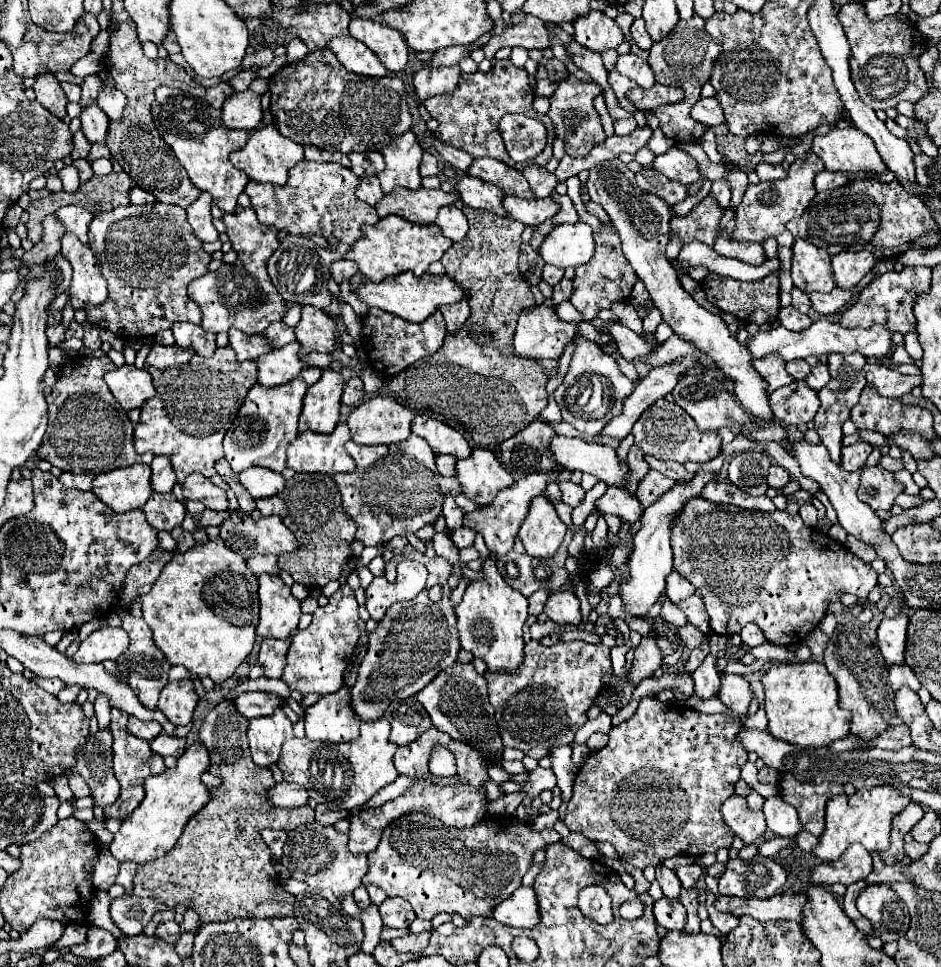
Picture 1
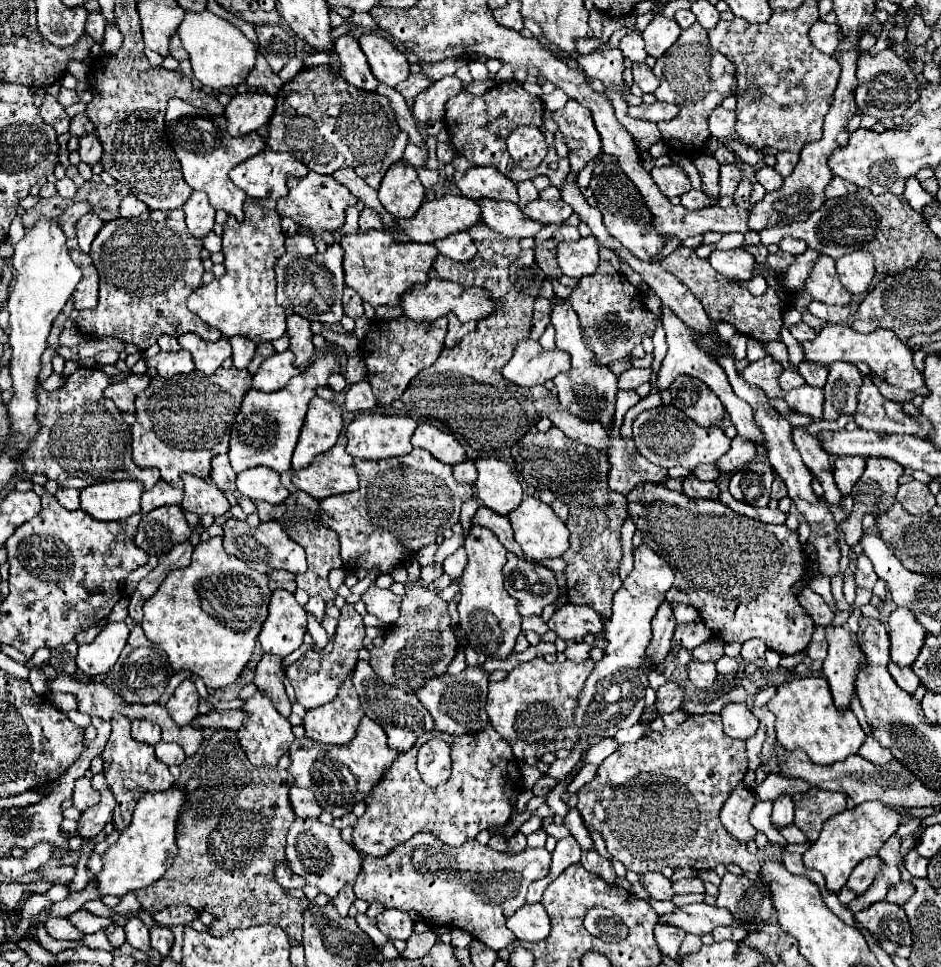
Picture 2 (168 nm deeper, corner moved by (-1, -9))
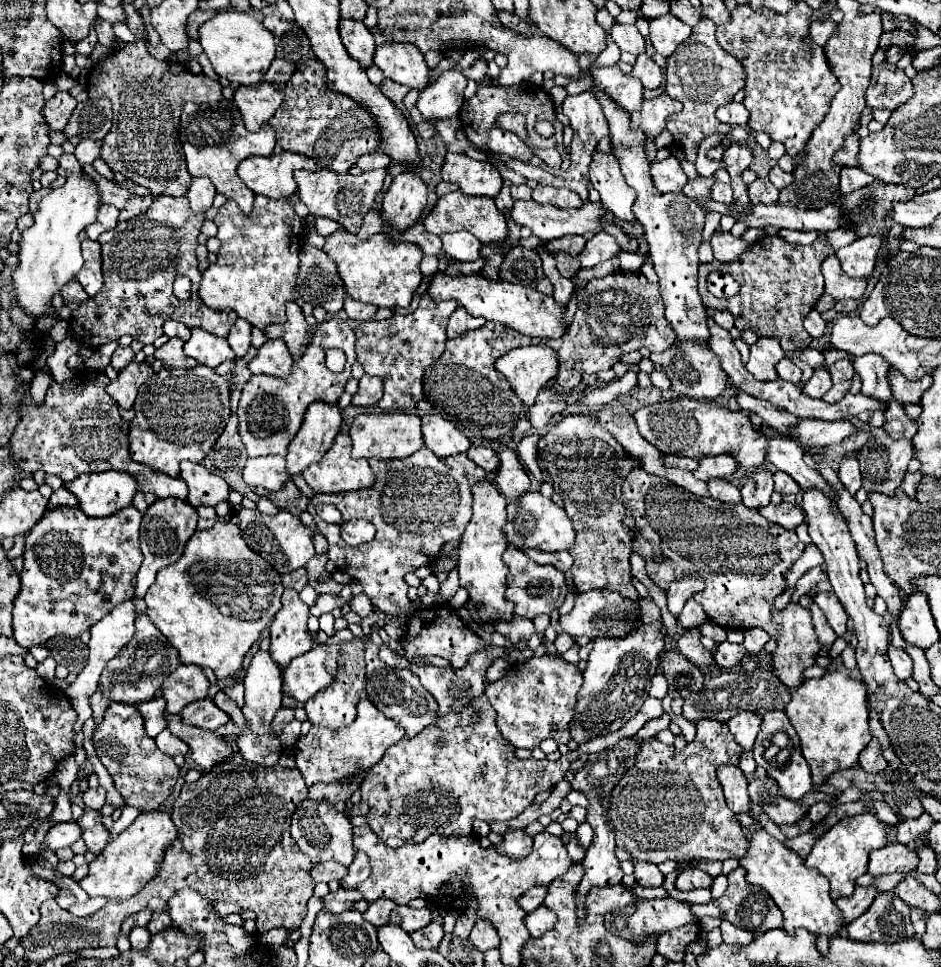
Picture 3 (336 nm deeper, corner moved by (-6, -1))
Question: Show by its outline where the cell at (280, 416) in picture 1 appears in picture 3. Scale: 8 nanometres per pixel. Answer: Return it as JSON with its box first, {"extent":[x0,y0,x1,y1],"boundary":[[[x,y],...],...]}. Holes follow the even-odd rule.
{"extent":[236,319,356,457],"boundary":[[[330,319],[318,323],[312,341],[308,349],[304,351],[304,357],[296,359],[292,365],[292,375],[286,379],[280,377],[268,377],[268,375],[252,375],[252,379],[244,385],[242,397],[238,403],[236,417],[240,421],[238,433],[242,439],[242,445],[248,453],[248,457],[262,457],[262,455],[286,455],[288,445],[298,433],[304,413],[312,401],[330,401],[338,403],[338,397],[344,391],[344,383],[350,377],[350,367],[356,361],[354,353],[354,331],[348,321],[342,319]],[[336,347],[348,353],[348,361],[342,373],[332,373],[324,365],[324,351]]]}

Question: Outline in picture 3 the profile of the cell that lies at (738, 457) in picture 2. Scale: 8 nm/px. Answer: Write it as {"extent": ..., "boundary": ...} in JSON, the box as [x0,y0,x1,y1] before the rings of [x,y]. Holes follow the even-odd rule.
{"extent":[694,455,738,481],"boundary":[[[716,455],[716,457],[704,457],[700,459],[700,467],[694,471],[696,479],[708,481],[712,477],[716,479],[728,479],[738,469],[738,461],[734,455]]]}

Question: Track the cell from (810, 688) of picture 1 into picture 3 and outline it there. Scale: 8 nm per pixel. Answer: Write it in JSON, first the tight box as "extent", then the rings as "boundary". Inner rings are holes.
{"extent":[784,671,872,787],"boundary":[[[826,671],[824,677],[820,679],[808,679],[804,681],[800,687],[792,689],[792,701],[784,707],[792,727],[796,729],[798,737],[800,737],[800,745],[802,745],[802,755],[806,757],[810,769],[812,769],[812,783],[814,787],[820,787],[824,783],[824,777],[828,773],[834,773],[838,769],[850,769],[858,763],[858,755],[860,751],[868,745],[868,741],[872,739],[872,733],[868,731],[868,709],[864,705],[866,701],[866,689],[864,683],[840,673],[840,671]]]}

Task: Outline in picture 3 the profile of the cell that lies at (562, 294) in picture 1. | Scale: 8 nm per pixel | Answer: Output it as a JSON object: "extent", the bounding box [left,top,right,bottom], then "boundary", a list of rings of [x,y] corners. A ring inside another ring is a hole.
{"extent":[545,235,586,255],"boundary":[[[566,235],[562,239],[554,239],[554,241],[548,241],[545,247],[550,252],[555,251],[568,251],[570,255],[578,255],[580,249],[584,247],[586,239],[582,235]]]}

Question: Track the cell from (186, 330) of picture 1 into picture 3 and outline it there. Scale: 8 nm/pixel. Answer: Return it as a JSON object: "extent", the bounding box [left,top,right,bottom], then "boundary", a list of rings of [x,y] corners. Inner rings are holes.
{"extent":[184,329,236,369],"boundary":[[[192,329],[190,341],[184,343],[184,353],[188,357],[196,359],[200,365],[208,365],[212,369],[218,367],[220,363],[236,357],[224,337],[212,335],[202,329]]]}

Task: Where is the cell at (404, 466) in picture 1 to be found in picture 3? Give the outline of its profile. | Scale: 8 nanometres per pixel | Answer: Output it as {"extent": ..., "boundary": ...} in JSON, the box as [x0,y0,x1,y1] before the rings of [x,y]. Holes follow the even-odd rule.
{"extent":[308,447,486,615],"boundary":[[[426,447],[418,449],[414,455],[406,457],[406,459],[392,459],[392,461],[368,461],[376,481],[372,487],[368,489],[360,489],[356,493],[326,493],[326,495],[314,495],[310,505],[308,505],[308,513],[314,517],[320,533],[328,539],[328,557],[330,561],[336,563],[336,567],[340,571],[350,573],[354,579],[358,579],[364,587],[364,593],[370,597],[372,605],[378,607],[384,613],[392,613],[392,615],[406,615],[412,601],[408,599],[408,585],[404,583],[404,575],[408,571],[416,571],[422,565],[432,565],[434,557],[440,553],[442,545],[448,541],[458,541],[470,521],[472,515],[472,485],[484,481],[486,471],[480,469],[478,465],[474,465],[466,453],[460,453],[456,457],[436,457],[432,451],[428,451]],[[318,503],[332,503],[340,513],[342,513],[342,521],[350,521],[350,519],[364,519],[370,521],[376,527],[376,537],[370,543],[364,543],[360,547],[350,547],[348,543],[344,543],[344,539],[340,537],[340,525],[330,525],[324,523],[318,513],[316,513],[316,505]]]}

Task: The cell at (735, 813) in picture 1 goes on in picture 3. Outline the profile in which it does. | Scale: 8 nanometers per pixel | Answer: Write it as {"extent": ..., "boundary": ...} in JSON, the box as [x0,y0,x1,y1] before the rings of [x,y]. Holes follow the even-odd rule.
{"extent":[718,765,750,813],"boundary":[[[722,765],[718,769],[718,779],[724,789],[724,797],[728,807],[734,813],[748,813],[750,811],[750,797],[748,797],[748,779],[744,777],[740,767]]]}

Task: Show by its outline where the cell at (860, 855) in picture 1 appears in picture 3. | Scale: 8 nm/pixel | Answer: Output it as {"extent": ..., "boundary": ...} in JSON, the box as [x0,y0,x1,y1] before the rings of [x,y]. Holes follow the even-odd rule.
{"extent":[868,843,918,877],"boundary":[[[888,843],[882,849],[874,849],[870,853],[870,861],[868,861],[868,875],[872,877],[880,877],[880,875],[888,875],[888,873],[908,873],[912,869],[916,869],[918,865],[918,857],[916,851],[906,849],[902,843]]]}

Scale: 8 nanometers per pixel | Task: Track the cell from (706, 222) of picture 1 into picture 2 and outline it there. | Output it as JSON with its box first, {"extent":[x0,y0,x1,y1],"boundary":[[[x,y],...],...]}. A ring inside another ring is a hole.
{"extent":[695,153,719,197],"boundary":[[[699,153],[695,155],[695,167],[699,171],[699,177],[701,177],[701,189],[711,195],[711,197],[719,197],[719,163],[713,155],[705,155],[705,153]]]}

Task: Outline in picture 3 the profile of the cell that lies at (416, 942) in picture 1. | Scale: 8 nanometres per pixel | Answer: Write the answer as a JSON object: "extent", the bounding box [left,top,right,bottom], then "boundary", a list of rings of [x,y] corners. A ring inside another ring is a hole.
{"extent":[410,921,444,949],"boundary":[[[432,921],[430,925],[426,925],[424,929],[412,933],[410,937],[412,937],[412,941],[414,941],[420,949],[436,949],[436,947],[440,945],[440,941],[442,941],[442,935],[444,935],[442,927]]]}

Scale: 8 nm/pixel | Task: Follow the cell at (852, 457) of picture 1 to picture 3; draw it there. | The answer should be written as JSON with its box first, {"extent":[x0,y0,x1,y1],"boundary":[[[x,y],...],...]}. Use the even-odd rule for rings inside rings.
{"extent":[838,457,862,495],"boundary":[[[844,457],[844,459],[840,461],[838,477],[840,477],[842,485],[844,485],[852,495],[856,495],[856,491],[862,487],[862,477],[860,477],[858,457]]]}

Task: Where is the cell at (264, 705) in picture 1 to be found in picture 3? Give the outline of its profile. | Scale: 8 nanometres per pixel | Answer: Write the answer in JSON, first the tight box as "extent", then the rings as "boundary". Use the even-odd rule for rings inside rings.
{"extent":[180,697,230,731],"boundary":[[[208,697],[190,703],[188,707],[182,709],[180,715],[190,725],[196,725],[196,727],[202,727],[202,729],[208,729],[208,731],[216,731],[218,727],[222,727],[230,721],[228,713],[224,713],[222,709],[212,705],[212,699],[208,699]]]}

